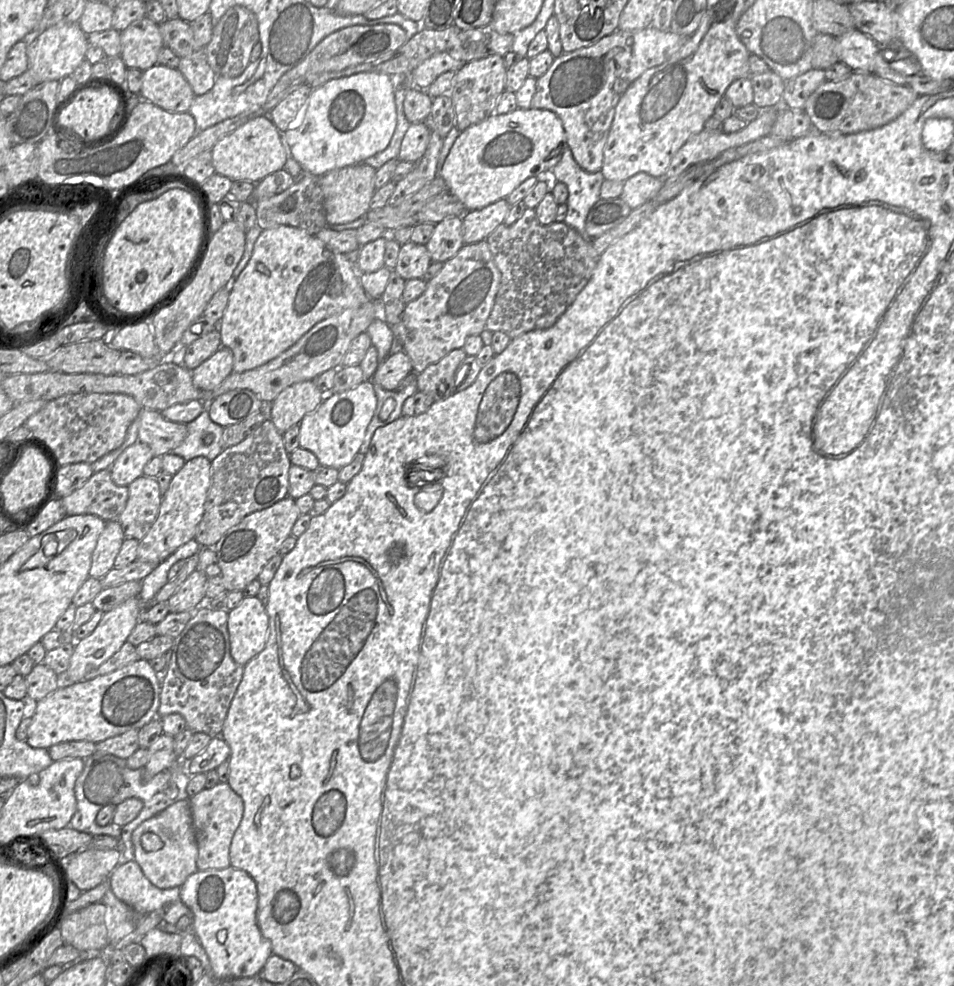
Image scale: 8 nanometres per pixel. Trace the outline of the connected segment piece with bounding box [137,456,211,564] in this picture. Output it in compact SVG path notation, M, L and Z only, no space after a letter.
M203 456L185 462L173 475L163 495L158 516L148 533L139 541L137 559L160 564L181 545L194 539L197 526L204 513L204 503L211 483L211 461Z

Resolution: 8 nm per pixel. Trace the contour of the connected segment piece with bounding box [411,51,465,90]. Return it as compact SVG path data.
M446 51L440 52L423 61L411 75L417 87L426 90L439 75L447 71L457 72L464 64Z

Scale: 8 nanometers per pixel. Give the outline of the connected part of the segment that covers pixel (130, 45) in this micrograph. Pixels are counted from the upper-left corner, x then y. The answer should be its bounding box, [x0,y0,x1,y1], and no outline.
[120,17,164,72]

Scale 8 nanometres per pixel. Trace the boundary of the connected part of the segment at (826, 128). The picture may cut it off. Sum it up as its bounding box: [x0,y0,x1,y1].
[804,71,919,135]

